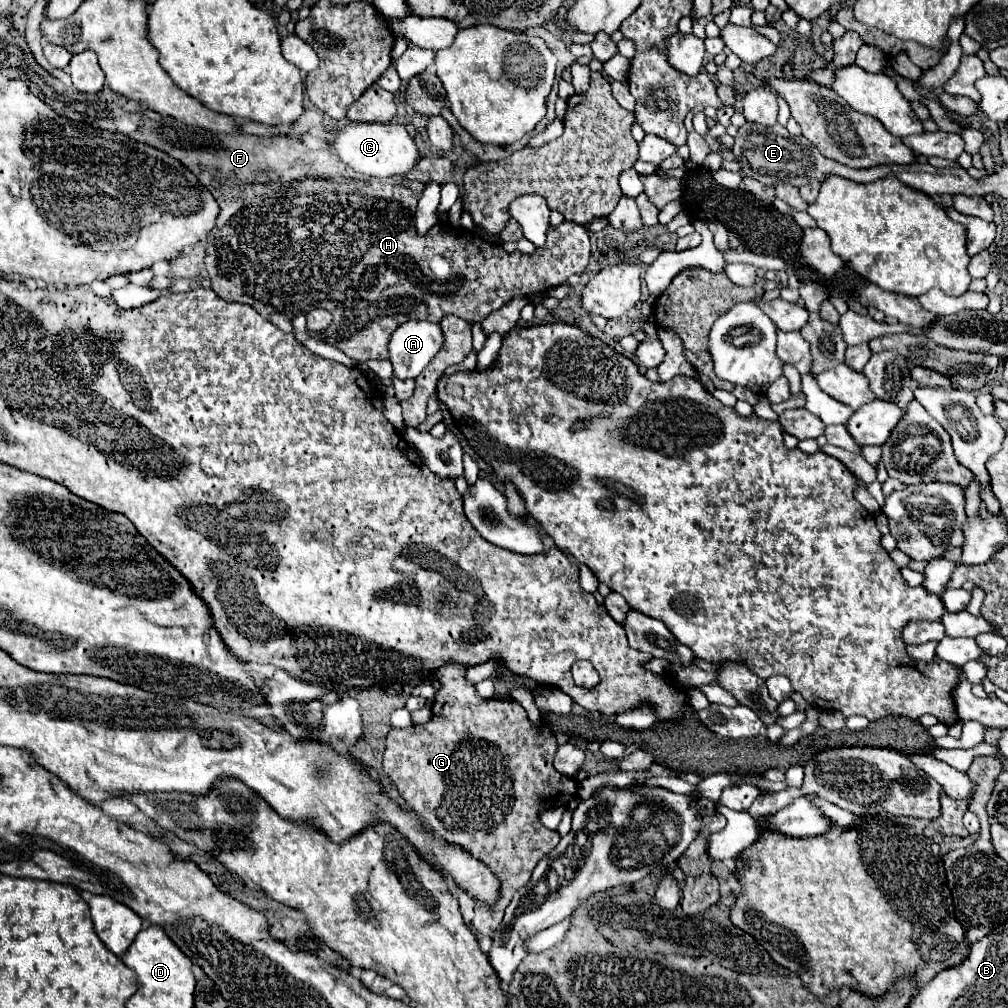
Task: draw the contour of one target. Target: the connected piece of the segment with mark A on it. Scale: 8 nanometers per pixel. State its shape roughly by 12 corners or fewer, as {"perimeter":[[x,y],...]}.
{"perimeter":[[401,324],[389,338],[397,378],[415,378],[441,350],[441,326]]}

